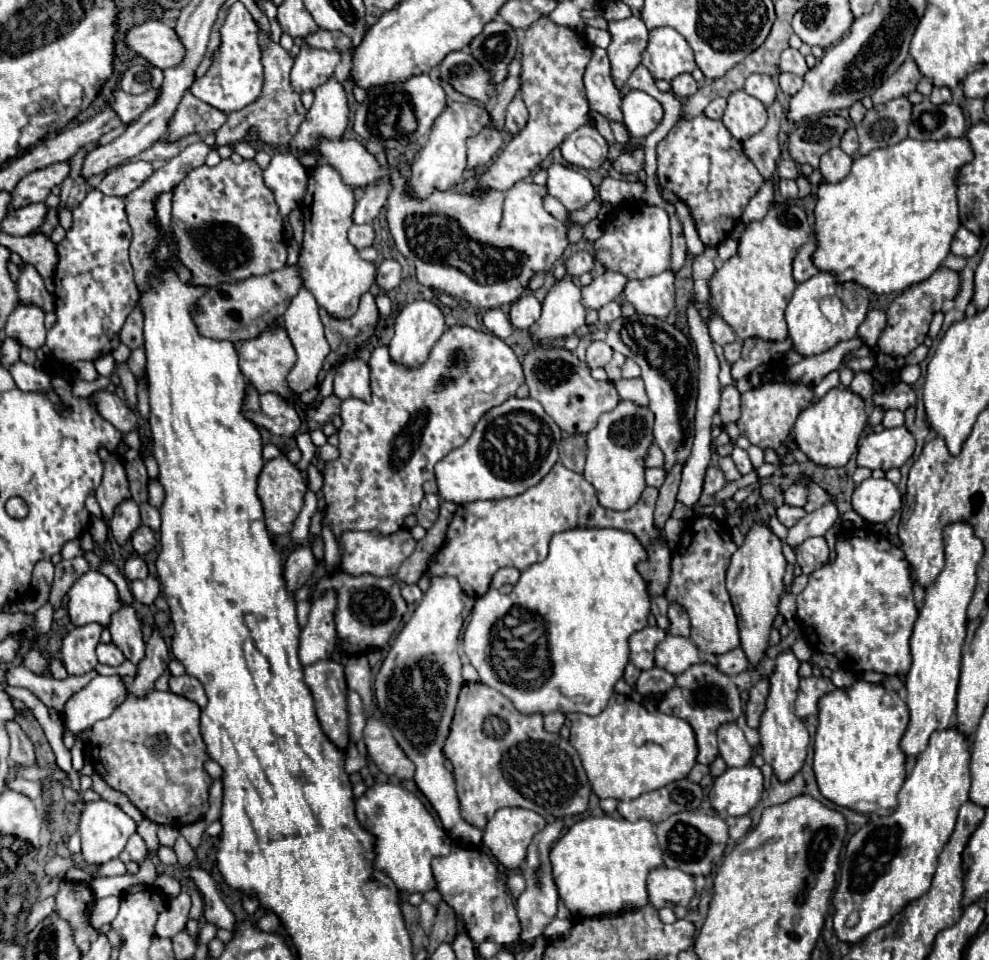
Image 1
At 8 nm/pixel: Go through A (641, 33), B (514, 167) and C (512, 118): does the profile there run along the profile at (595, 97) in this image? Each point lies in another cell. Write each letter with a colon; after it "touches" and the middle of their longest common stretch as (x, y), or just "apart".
A: touches (611, 70)
B: touches (583, 79)
C: apart

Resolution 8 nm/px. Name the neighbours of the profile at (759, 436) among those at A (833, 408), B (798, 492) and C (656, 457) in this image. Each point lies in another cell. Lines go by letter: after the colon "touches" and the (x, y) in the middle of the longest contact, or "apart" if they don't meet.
A: touches (797, 419)
B: apart
C: apart

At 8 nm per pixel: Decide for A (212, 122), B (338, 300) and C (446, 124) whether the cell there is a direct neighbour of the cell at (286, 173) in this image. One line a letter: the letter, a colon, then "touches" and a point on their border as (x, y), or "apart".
A: apart
B: touches (304, 188)
C: apart

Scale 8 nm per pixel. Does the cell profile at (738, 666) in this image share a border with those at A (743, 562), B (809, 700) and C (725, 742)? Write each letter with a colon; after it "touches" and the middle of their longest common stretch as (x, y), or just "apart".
A: touches (746, 656)
B: apart
C: apart

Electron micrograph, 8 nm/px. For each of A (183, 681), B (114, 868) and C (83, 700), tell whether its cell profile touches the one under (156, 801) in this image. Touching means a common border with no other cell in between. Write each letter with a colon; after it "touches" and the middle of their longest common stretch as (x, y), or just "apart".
A: touches (185, 697)
B: apart
C: touches (111, 713)

